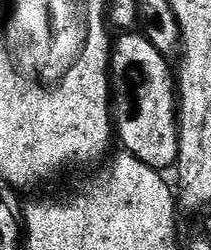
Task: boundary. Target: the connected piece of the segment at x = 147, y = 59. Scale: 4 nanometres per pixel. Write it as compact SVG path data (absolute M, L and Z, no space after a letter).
M121 33L117 35L117 44L113 47L113 65L111 64L111 114L116 138L128 154L133 155L143 165L165 173L176 164L179 153L179 124L177 105L179 96L175 90L175 71L169 68L170 60L143 33Z

